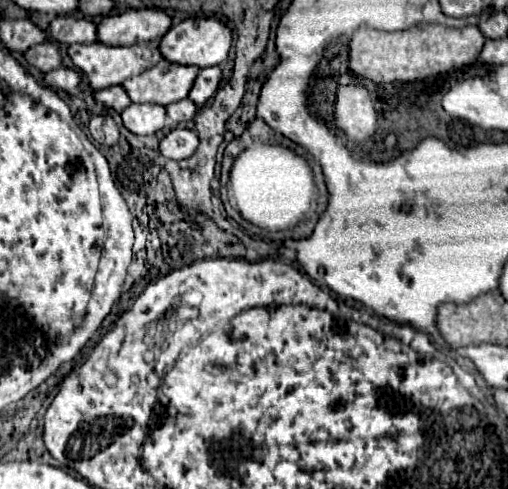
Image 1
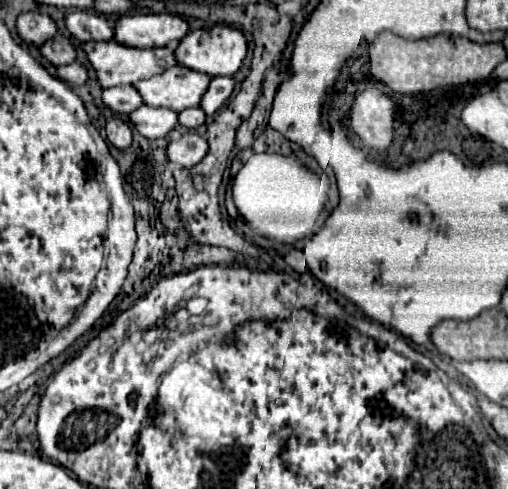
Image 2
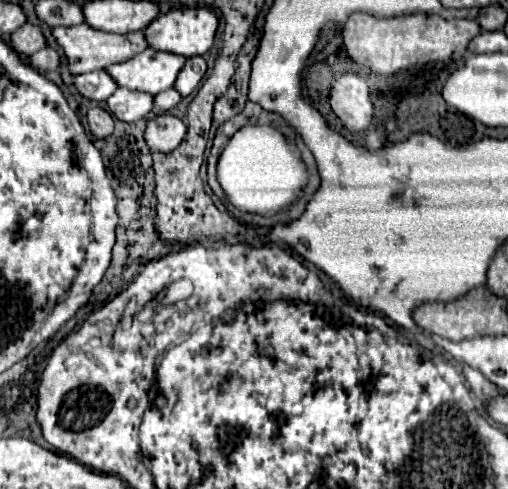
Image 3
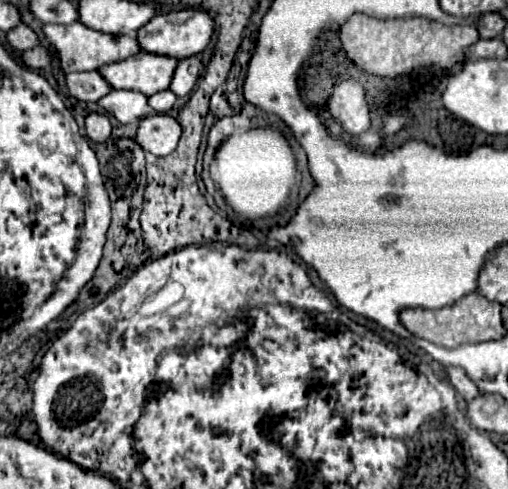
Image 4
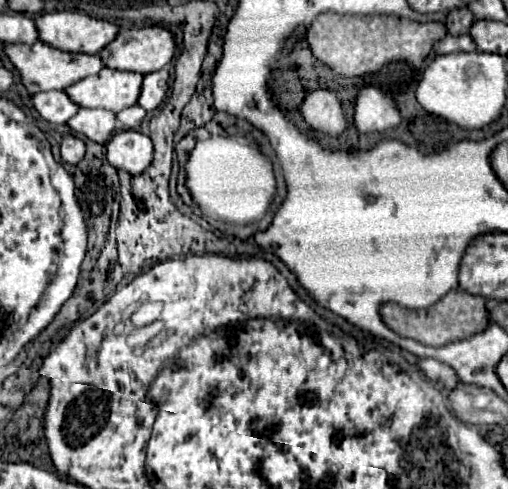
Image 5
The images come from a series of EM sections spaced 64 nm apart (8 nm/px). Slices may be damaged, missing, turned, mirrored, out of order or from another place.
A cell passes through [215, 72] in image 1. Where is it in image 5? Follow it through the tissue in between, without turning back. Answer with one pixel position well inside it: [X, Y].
[154, 90]

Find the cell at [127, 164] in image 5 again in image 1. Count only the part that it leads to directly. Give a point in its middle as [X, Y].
[180, 144]

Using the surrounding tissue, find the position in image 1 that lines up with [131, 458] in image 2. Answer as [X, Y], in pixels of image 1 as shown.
[144, 458]

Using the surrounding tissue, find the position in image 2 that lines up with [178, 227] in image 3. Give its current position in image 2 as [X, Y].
[192, 248]

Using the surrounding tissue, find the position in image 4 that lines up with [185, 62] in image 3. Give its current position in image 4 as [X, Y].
[184, 62]

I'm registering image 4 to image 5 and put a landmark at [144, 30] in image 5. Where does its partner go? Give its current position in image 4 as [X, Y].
[176, 17]

